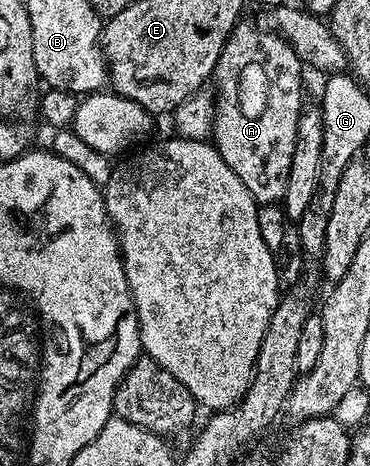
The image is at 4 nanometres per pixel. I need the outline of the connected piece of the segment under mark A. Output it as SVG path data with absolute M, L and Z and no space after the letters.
M247 18L234 26L213 70L211 84L215 89L215 99L211 143L223 158L223 162L227 162L231 170L235 170L235 178L239 178L243 186L247 186L258 205L280 205L287 194L287 178L291 174L291 158L295 154L299 118L303 107L301 71L301 59L282 36L268 27L260 28L259 25L252 24Z

